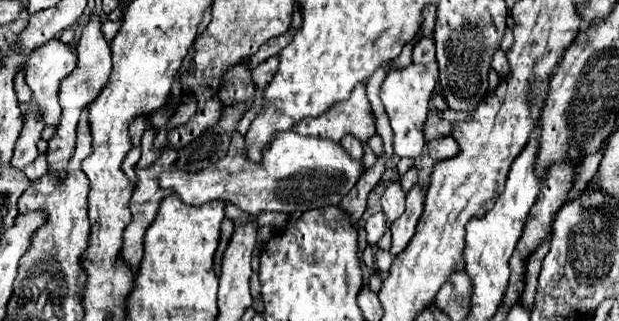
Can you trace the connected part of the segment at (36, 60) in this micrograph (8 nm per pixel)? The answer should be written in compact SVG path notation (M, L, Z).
M58 39L48 41L38 53L26 57L26 83L34 91L44 125L58 125L62 109L58 105L58 81L74 69L74 53Z

